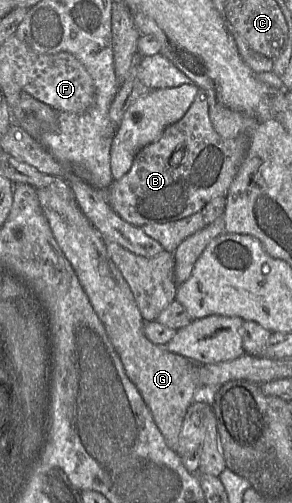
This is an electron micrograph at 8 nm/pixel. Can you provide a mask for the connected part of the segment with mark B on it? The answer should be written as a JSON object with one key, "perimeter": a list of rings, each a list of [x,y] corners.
{"perimeter":[[[199,89],[186,114],[168,126],[154,142],[143,147],[135,156],[130,170],[114,181],[107,191],[107,200],[115,212],[127,223],[142,227],[148,223],[180,220],[202,211],[213,198],[226,197],[249,146],[248,134],[227,139],[214,129],[209,116],[207,93]]]}

